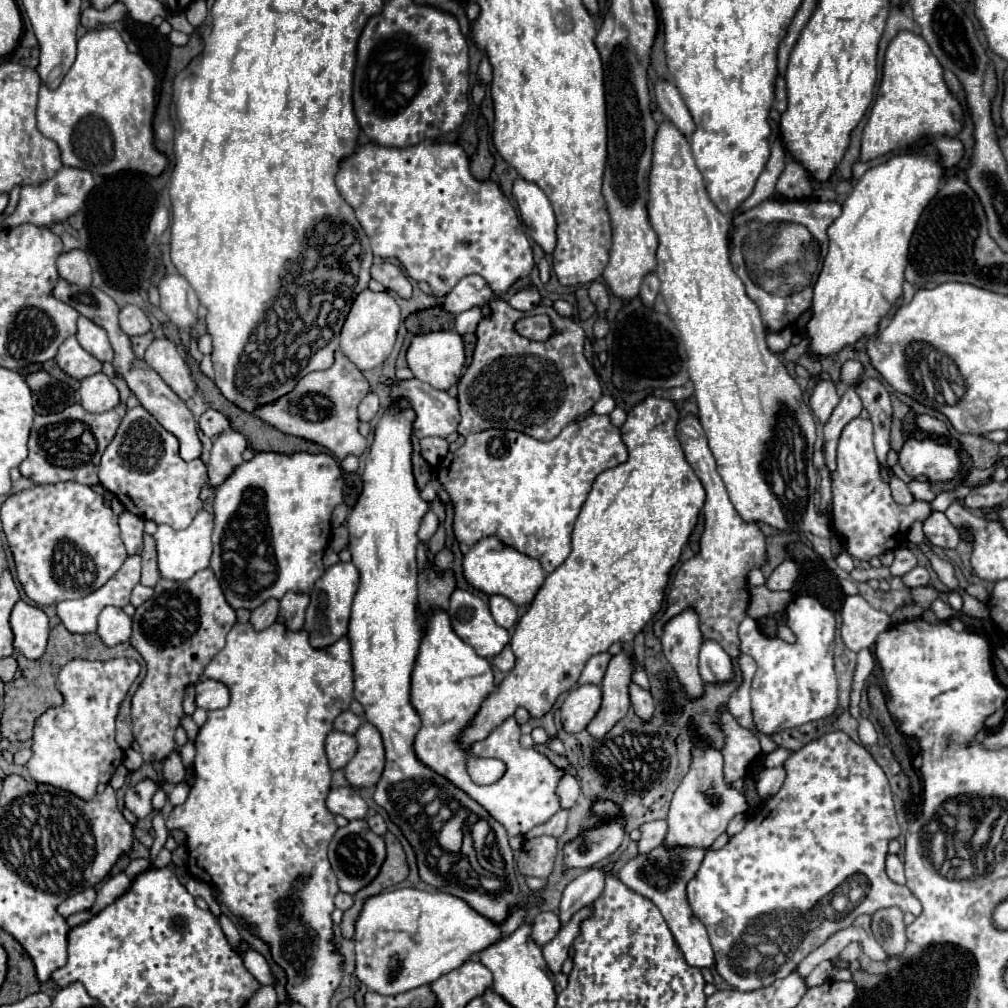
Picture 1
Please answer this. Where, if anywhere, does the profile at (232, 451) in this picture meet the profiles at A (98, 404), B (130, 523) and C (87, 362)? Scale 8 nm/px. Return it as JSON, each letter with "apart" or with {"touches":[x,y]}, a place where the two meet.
{"A":"apart","B":"apart","C":"apart"}

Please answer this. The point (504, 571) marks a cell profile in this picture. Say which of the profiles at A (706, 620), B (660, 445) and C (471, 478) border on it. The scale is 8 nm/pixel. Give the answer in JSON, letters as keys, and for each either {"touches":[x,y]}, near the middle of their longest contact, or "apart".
{"A":"apart","B":{"touches":[538,590]},"C":{"touches":[515,549]}}

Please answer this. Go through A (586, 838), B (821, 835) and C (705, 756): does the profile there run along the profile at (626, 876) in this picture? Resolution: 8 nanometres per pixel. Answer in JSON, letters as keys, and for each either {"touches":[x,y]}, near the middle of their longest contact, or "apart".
{"A":"apart","B":{"touches":[694,914]},"C":{"touches":[683,846]}}

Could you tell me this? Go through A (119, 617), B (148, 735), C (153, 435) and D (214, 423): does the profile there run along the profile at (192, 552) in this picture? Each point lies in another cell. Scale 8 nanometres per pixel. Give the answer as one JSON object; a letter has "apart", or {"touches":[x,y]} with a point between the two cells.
{"A":"apart","B":{"touches":[185,579]},"C":{"touches":[182,528]},"D":"apart"}

